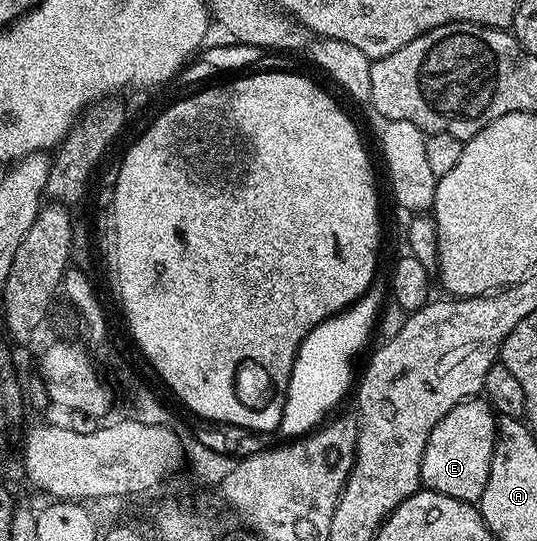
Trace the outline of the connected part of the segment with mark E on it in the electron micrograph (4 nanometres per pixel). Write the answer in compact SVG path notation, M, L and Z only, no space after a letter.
M480 397L470 398L451 408L427 436L427 448L423 452L421 484L426 490L434 490L455 500L480 503L483 488L487 488L487 476L491 476L491 456L497 443L499 418L492 405Z

